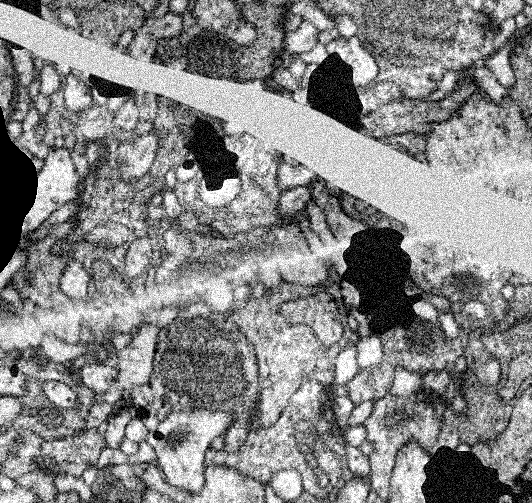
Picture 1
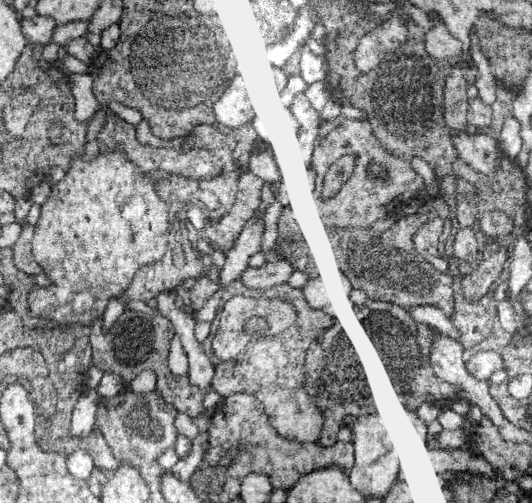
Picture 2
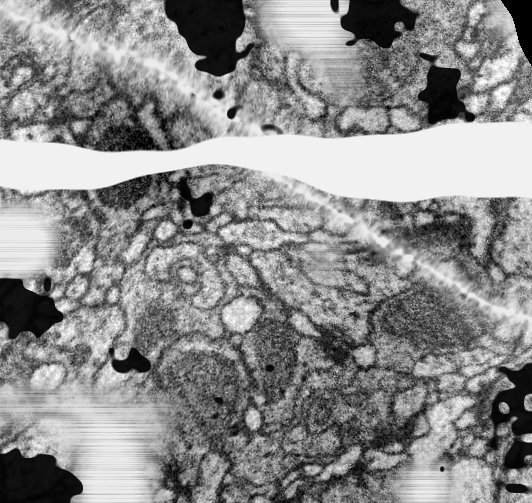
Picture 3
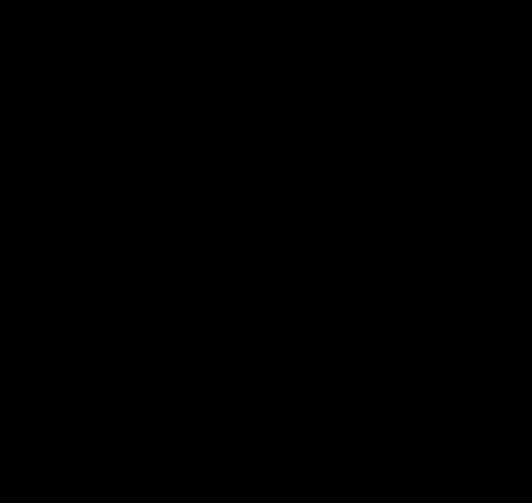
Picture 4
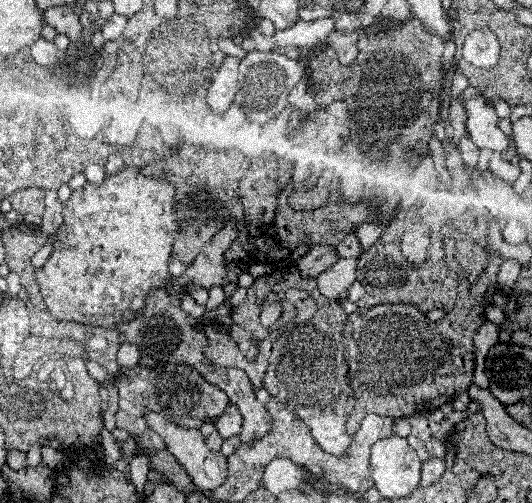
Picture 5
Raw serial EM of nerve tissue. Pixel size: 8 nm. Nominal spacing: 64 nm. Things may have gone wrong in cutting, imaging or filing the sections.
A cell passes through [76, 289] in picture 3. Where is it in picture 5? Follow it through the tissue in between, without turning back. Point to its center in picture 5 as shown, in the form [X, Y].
[231, 424]

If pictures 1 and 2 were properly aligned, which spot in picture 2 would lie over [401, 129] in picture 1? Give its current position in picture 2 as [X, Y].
[193, 177]

